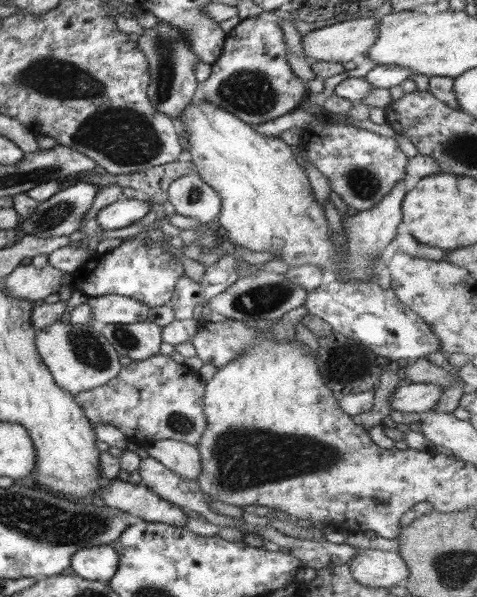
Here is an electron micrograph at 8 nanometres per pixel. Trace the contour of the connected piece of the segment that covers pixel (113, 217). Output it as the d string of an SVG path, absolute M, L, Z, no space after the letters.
M124 198L113 202L95 214L92 227L103 230L116 230L130 224L139 223L151 210L152 202L141 198Z

